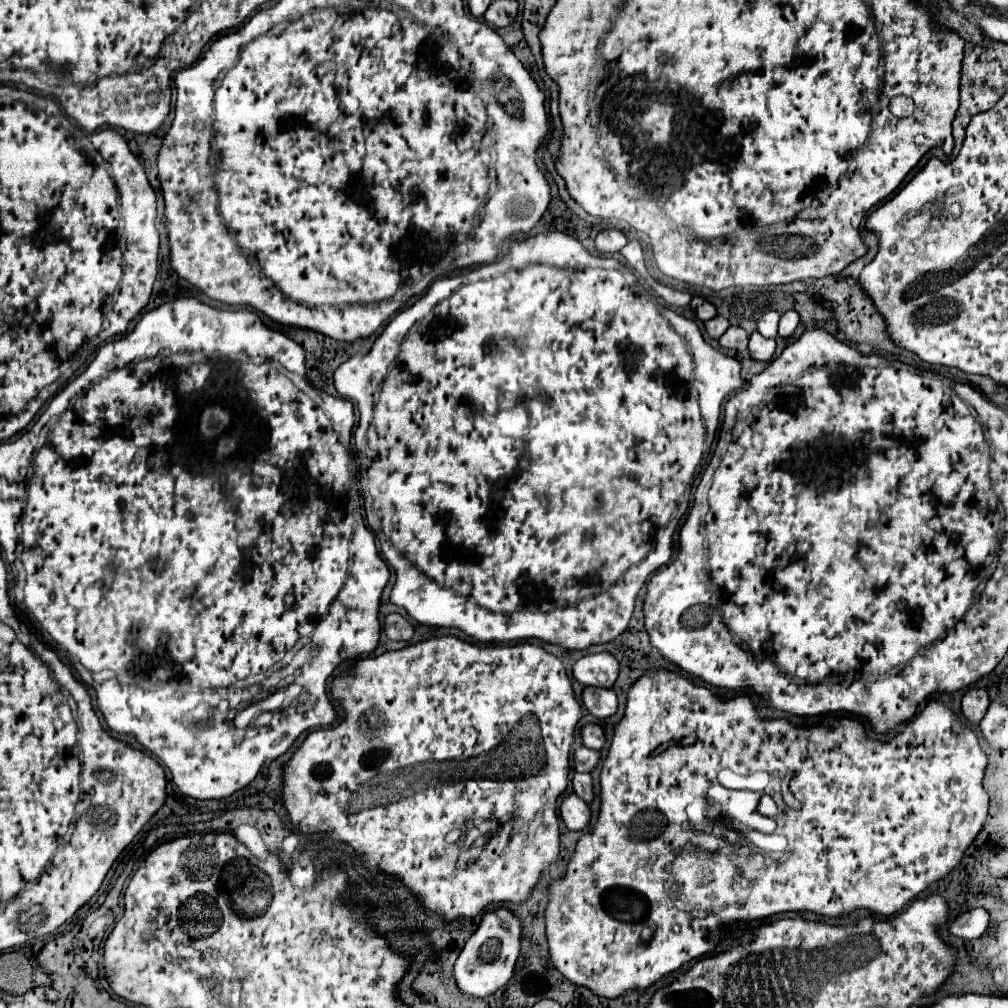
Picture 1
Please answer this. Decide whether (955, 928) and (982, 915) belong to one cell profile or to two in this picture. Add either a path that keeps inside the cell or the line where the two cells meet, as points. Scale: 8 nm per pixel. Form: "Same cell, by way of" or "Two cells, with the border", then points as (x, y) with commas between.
Same cell, by way of (960, 932)

